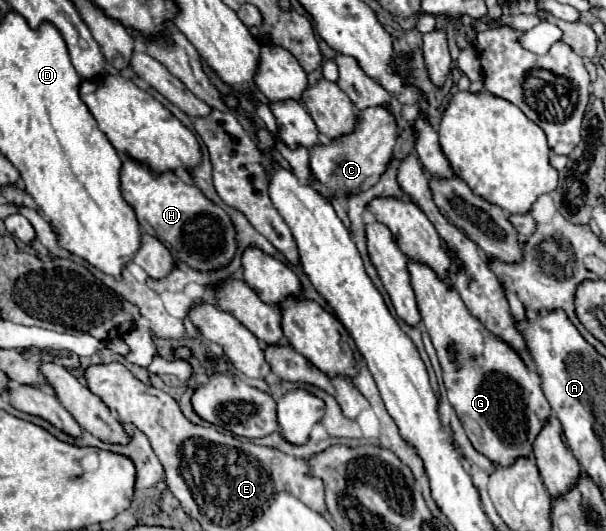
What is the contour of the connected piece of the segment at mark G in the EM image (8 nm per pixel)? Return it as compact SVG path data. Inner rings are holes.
M408 262L408 270L412 276L412 288L416 292L422 322L438 352L448 400L456 410L472 446L480 454L490 458L494 466L512 466L516 458L530 456L534 440L538 438L540 430L546 426L552 414L552 408L540 390L540 376L524 364L524 360L520 358L520 354L516 354L516 350L512 350L512 346L508 346L502 338L496 338L496 334L486 330L484 324L466 310L458 292L440 282L434 270L418 262Z

